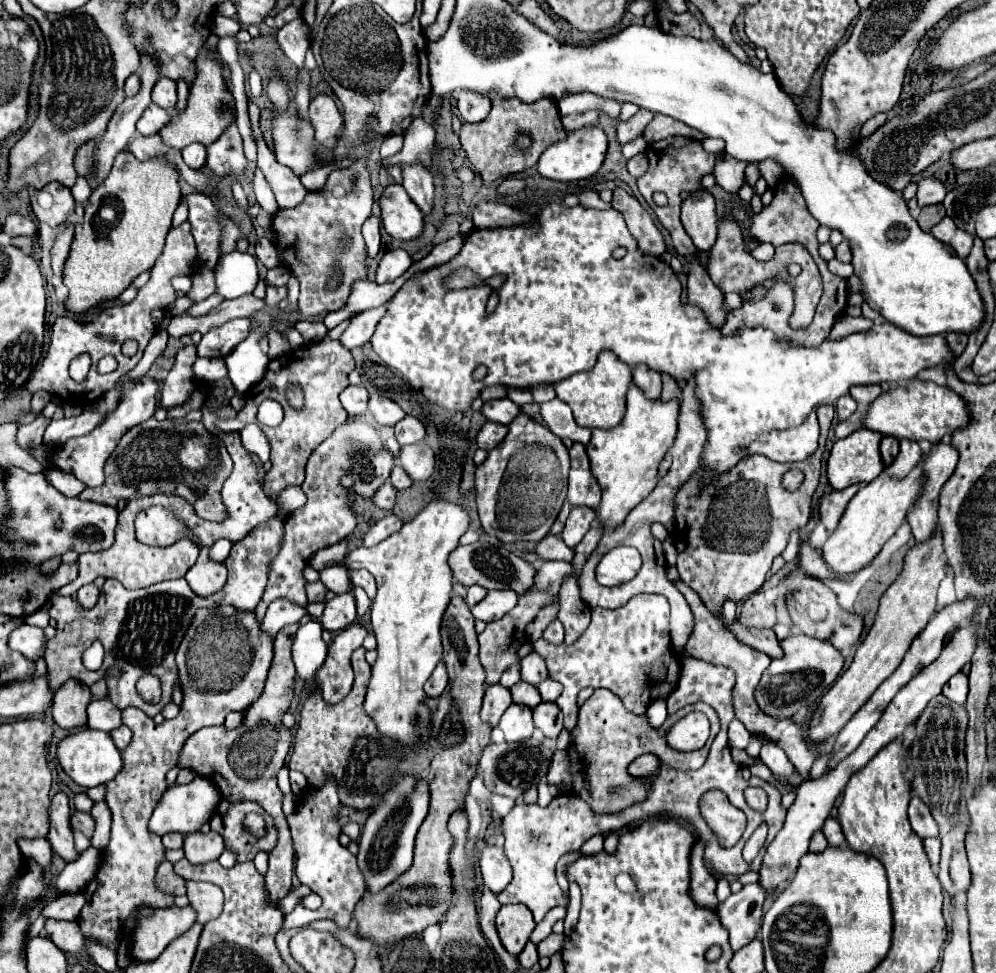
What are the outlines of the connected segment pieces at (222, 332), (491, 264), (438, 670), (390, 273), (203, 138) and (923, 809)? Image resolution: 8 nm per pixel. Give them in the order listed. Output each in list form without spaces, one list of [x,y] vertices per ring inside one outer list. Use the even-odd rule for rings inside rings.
[[[250,318],[230,320],[224,326],[206,332],[198,344],[198,356],[206,358],[226,358],[242,340],[248,338],[252,330]]]
[[[548,204],[542,214],[538,216],[538,224],[540,228],[520,228],[520,226],[512,226],[512,228],[500,228],[500,230],[478,230],[474,228],[472,234],[466,238],[462,250],[458,252],[458,256],[454,256],[450,262],[442,264],[442,266],[434,266],[422,274],[416,274],[414,278],[410,278],[394,296],[394,300],[388,304],[388,310],[384,314],[384,318],[378,322],[376,326],[376,332],[372,336],[372,348],[376,350],[376,354],[384,360],[386,366],[390,368],[396,368],[402,372],[404,378],[408,378],[410,386],[418,392],[422,392],[430,402],[438,404],[440,408],[446,408],[446,410],[468,410],[470,408],[470,402],[480,394],[482,388],[486,386],[494,386],[494,384],[502,384],[502,386],[508,386],[508,388],[534,388],[538,384],[554,384],[558,380],[564,380],[576,372],[584,372],[584,370],[592,370],[594,364],[596,364],[596,358],[602,350],[612,350],[622,362],[626,362],[628,366],[636,366],[636,364],[648,364],[650,368],[658,370],[658,372],[668,372],[672,374],[676,380],[690,380],[692,376],[696,376],[696,396],[700,398],[702,402],[702,416],[704,416],[704,424],[708,428],[708,446],[704,448],[704,454],[702,454],[702,466],[706,472],[704,476],[704,482],[708,482],[710,478],[718,476],[720,472],[726,472],[734,466],[736,460],[744,458],[744,454],[750,454],[750,452],[758,452],[758,454],[766,454],[768,458],[776,460],[776,462],[798,462],[798,460],[806,460],[810,458],[816,450],[818,450],[818,436],[820,436],[820,424],[816,420],[816,410],[824,404],[834,404],[838,398],[846,396],[850,392],[852,386],[864,386],[864,384],[880,384],[880,382],[902,382],[902,380],[910,380],[914,378],[918,372],[926,370],[926,368],[934,368],[934,366],[944,366],[946,362],[950,364],[954,360],[954,352],[948,350],[948,342],[942,334],[936,334],[936,336],[914,336],[914,334],[908,334],[906,330],[900,330],[898,326],[890,324],[890,322],[884,322],[884,324],[878,324],[878,326],[872,326],[870,330],[866,332],[856,332],[856,334],[850,334],[838,342],[832,342],[832,340],[826,340],[822,342],[822,346],[818,348],[802,348],[802,346],[788,346],[786,340],[778,340],[770,330],[766,328],[742,328],[738,330],[734,336],[730,338],[722,338],[720,336],[720,330],[716,330],[714,326],[708,324],[704,312],[698,308],[698,306],[690,306],[690,304],[682,304],[680,302],[680,292],[682,292],[682,286],[676,278],[676,274],[672,272],[672,268],[662,262],[660,258],[656,256],[646,256],[646,254],[640,254],[636,250],[636,240],[630,236],[628,228],[626,228],[626,222],[624,222],[624,216],[620,212],[616,212],[614,208],[610,210],[590,210],[590,208],[584,208],[584,206],[574,206],[574,208],[568,208],[564,204]],[[620,246],[626,246],[628,252],[624,258],[616,260],[612,256],[612,252]],[[458,268],[470,268],[482,282],[492,278],[494,274],[506,274],[506,282],[502,284],[502,288],[498,288],[498,306],[494,312],[486,312],[486,302],[492,294],[492,288],[488,284],[476,284],[476,286],[468,286],[468,288],[460,288],[460,290],[450,290],[446,288],[446,278],[458,270]],[[478,364],[484,364],[488,368],[488,374],[482,378],[482,380],[474,380],[474,370]]]
[[[438,662],[438,666],[434,668],[432,676],[428,678],[426,686],[424,686],[424,692],[430,696],[430,698],[436,698],[448,684],[448,674],[446,674],[446,666],[444,662]]]
[[[386,250],[376,270],[376,282],[378,284],[394,282],[410,268],[410,264],[412,264],[412,258],[408,256],[406,250]]]
[[[211,34],[206,44],[200,50],[198,58],[196,58],[196,78],[190,84],[190,94],[188,94],[188,102],[184,110],[174,110],[170,116],[170,122],[160,130],[160,138],[166,146],[176,148],[176,150],[184,150],[184,146],[200,142],[204,146],[214,144],[224,130],[236,120],[236,100],[232,96],[232,92],[228,90],[228,82],[224,78],[224,68],[220,66],[220,62],[214,58],[218,54],[217,43],[219,37]]]
[[[914,796],[914,798],[910,800],[908,818],[910,818],[912,830],[914,830],[920,838],[938,836],[938,826],[936,826],[936,822],[934,822],[934,818],[930,816],[928,806],[924,806],[924,802],[922,802],[918,796]]]

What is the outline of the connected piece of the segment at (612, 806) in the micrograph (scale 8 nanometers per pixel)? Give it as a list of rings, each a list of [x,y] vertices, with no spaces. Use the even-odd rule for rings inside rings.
[[[606,688],[594,690],[594,694],[582,704],[580,714],[578,714],[578,722],[576,722],[574,730],[570,732],[570,738],[572,738],[570,746],[568,746],[568,756],[570,756],[570,762],[572,762],[570,768],[578,768],[580,770],[578,772],[580,776],[574,776],[574,780],[572,780],[572,790],[578,792],[578,796],[586,804],[590,804],[594,814],[616,814],[618,810],[622,810],[630,802],[634,802],[634,804],[642,802],[650,794],[650,788],[642,782],[642,778],[636,778],[636,776],[632,776],[628,772],[628,766],[640,754],[652,752],[652,754],[656,754],[660,758],[660,762],[664,762],[664,764],[668,764],[668,766],[675,769],[683,771],[698,770],[706,762],[710,744],[712,744],[714,736],[718,734],[720,724],[718,724],[718,714],[708,704],[702,704],[702,702],[684,706],[684,708],[678,710],[678,714],[682,718],[688,712],[694,712],[694,710],[700,710],[700,712],[704,712],[708,716],[708,720],[712,724],[712,730],[710,730],[712,738],[700,750],[676,752],[664,742],[664,730],[668,730],[668,726],[672,726],[676,722],[676,714],[670,714],[666,718],[666,722],[662,724],[662,730],[660,728],[652,728],[648,724],[648,716],[646,714],[642,714],[642,716],[630,714],[624,708],[622,700],[616,694],[612,694],[610,690],[606,690]],[[614,788],[620,788],[620,792],[612,794]]]

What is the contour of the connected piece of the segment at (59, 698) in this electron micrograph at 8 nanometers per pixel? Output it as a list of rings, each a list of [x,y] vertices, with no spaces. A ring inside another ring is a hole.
[[[74,678],[66,680],[54,696],[52,716],[60,728],[72,730],[86,724],[86,706],[92,700],[90,688]]]

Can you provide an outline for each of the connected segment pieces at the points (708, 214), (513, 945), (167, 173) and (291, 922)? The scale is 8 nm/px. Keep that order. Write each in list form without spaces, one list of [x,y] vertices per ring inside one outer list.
[[[694,190],[682,202],[682,224],[698,250],[710,250],[718,234],[716,200],[708,190]]]
[[[508,904],[502,906],[500,912],[496,914],[496,928],[500,934],[500,940],[504,948],[518,956],[528,942],[536,922],[532,918],[532,912],[524,904]]]
[[[128,150],[118,152],[108,178],[92,192],[90,202],[86,206],[84,220],[76,224],[70,258],[64,268],[64,284],[70,290],[66,300],[68,312],[84,314],[96,304],[100,304],[102,300],[116,298],[122,290],[126,290],[132,284],[132,280],[138,274],[152,270],[154,262],[160,258],[164,250],[164,240],[166,240],[166,234],[170,232],[172,214],[178,208],[180,198],[182,198],[180,172],[174,164],[168,162],[168,158],[156,156],[142,162],[134,158],[134,154]]]
[[[328,782],[324,788],[310,788],[304,792],[298,800],[298,808],[294,816],[288,816],[288,826],[294,838],[294,850],[296,850],[296,876],[302,884],[306,884],[312,892],[322,896],[322,906],[314,912],[304,912],[304,916],[288,916],[288,922],[282,924],[284,930],[290,928],[304,928],[314,920],[330,918],[340,928],[348,928],[352,922],[352,912],[356,902],[362,898],[366,886],[364,878],[356,866],[356,856],[350,854],[348,848],[344,848],[338,842],[340,836],[340,824],[336,822],[336,808],[338,808],[338,792],[336,784]]]

